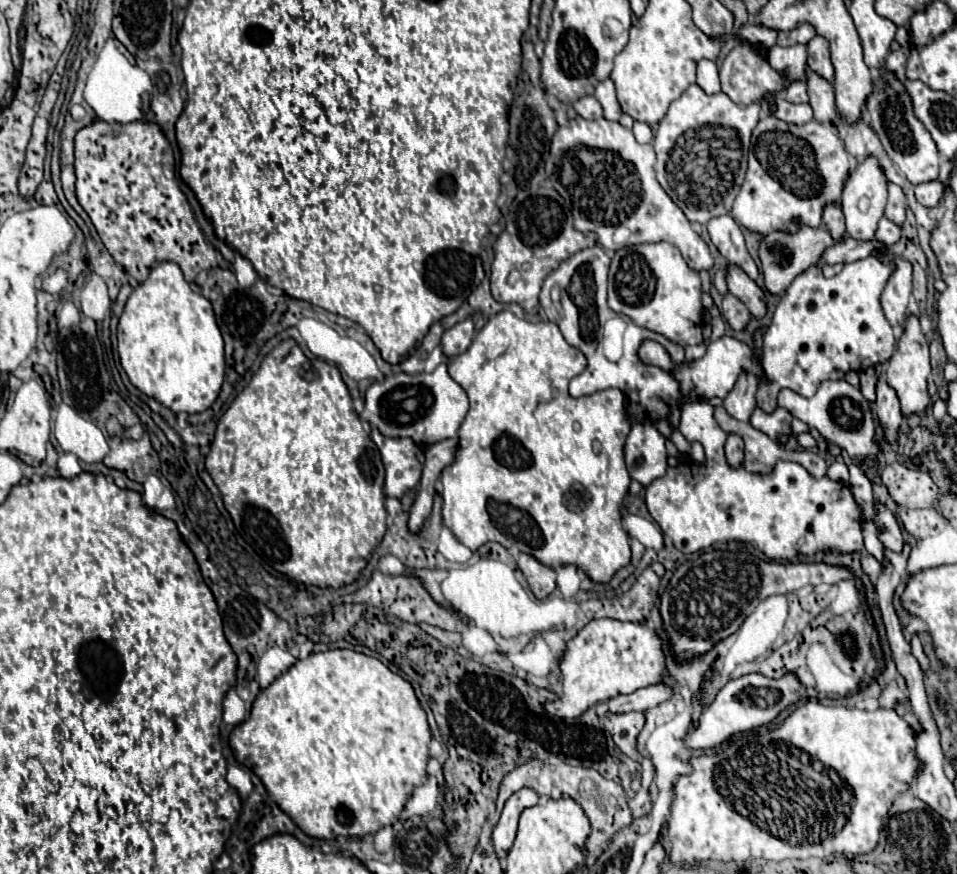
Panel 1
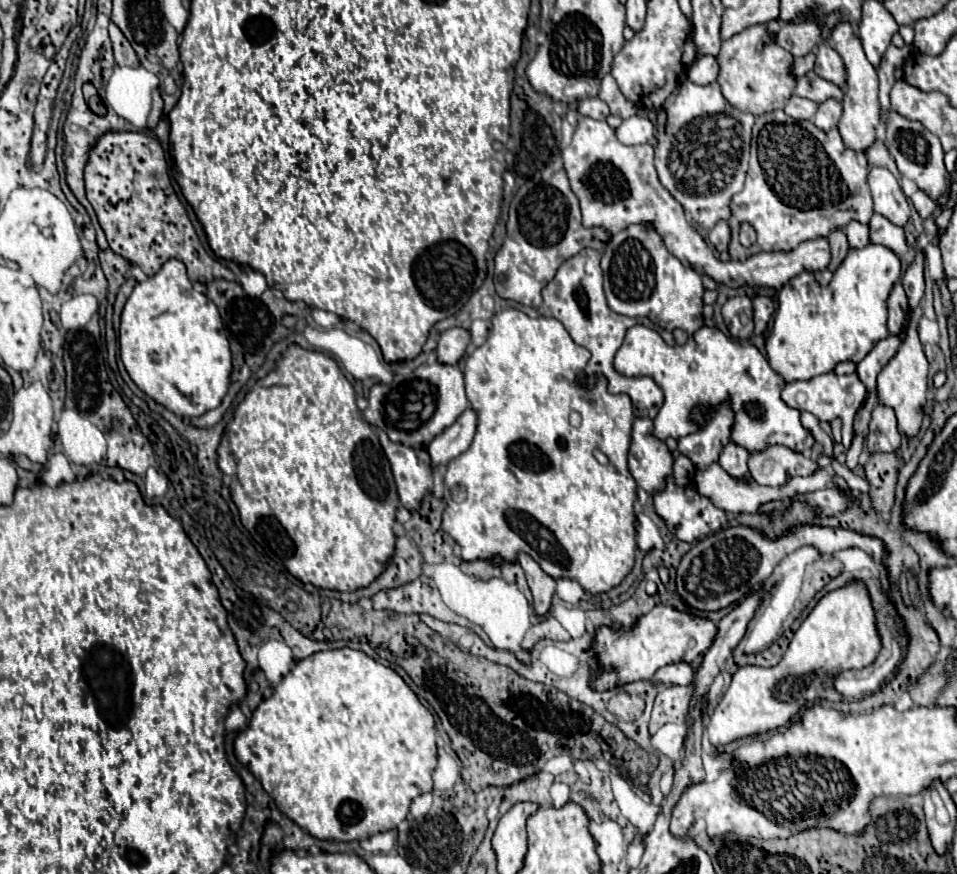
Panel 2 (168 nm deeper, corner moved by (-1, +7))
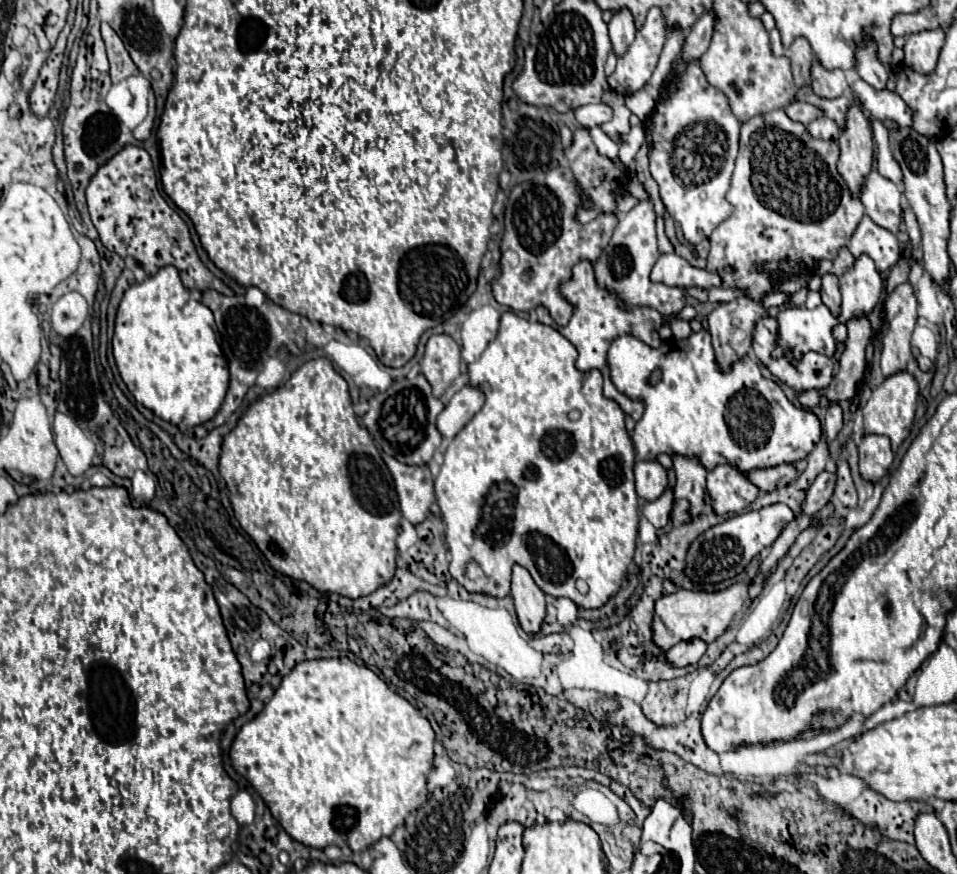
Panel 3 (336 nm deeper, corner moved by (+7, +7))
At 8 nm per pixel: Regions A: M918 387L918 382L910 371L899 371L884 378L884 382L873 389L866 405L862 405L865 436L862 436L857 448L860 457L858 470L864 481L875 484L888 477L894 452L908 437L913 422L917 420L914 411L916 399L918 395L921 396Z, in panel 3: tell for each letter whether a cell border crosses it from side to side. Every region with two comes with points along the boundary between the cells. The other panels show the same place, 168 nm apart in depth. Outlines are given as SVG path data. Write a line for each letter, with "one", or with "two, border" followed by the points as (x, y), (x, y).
A: two, border (865, 435), (873, 433), (883, 434), (889, 440), (890, 448), (893, 452)

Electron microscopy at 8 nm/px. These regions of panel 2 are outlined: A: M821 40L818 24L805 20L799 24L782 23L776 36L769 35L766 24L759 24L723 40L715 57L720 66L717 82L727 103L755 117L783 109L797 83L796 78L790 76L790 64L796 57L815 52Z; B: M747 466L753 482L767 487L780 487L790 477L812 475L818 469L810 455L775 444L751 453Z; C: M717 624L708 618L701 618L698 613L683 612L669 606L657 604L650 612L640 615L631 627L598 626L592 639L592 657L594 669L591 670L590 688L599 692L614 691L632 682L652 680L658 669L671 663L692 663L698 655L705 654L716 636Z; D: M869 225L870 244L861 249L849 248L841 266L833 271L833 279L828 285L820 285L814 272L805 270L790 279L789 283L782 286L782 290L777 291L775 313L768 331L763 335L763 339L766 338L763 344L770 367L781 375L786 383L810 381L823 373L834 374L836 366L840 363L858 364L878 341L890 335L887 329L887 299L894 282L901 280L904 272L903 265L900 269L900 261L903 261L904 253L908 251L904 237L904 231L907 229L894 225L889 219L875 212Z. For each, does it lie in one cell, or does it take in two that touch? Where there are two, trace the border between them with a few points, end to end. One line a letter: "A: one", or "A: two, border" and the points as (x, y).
A: two, border (775, 36), (775, 42), (795, 57)
B: one
C: one
D: two, border (871, 242), (887, 246), (902, 258)

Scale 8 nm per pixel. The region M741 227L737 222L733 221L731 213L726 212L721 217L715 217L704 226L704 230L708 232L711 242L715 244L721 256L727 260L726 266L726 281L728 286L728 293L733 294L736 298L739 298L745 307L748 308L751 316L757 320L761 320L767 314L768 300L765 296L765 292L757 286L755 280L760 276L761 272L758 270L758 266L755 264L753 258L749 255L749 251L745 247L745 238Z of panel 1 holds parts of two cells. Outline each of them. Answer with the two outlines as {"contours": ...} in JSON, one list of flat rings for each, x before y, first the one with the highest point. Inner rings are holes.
{"contours":[[[729,212,721,215,721,217,712,218,704,226,711,242,715,244,714,246,719,250,721,256,727,260,728,265,737,266,755,281,761,272,745,247,744,233,741,229,737,222,733,221,733,216]],[[726,266,728,293,739,298,748,308,751,316,761,320,767,314,768,300,765,292,737,266]]]}

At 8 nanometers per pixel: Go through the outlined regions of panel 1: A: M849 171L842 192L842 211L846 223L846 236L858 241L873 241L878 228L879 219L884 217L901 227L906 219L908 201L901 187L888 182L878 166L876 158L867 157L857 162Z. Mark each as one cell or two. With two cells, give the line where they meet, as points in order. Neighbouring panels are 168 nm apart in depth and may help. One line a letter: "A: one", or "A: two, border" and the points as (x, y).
A: two, border (888, 182), (885, 186), (887, 197), (883, 209), (884, 216)

